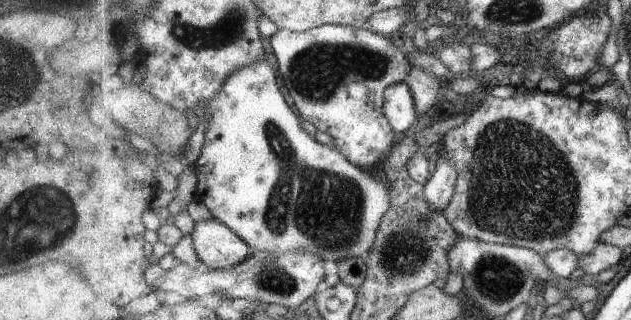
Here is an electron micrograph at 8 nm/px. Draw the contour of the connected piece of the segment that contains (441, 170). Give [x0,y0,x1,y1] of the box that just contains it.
[423,152,458,212]

